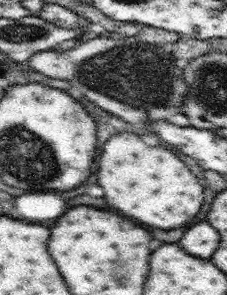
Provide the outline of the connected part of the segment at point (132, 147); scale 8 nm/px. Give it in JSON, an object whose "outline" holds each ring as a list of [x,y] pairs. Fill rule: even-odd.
{"outline":[[[118,133],[106,141],[98,157],[98,185],[104,189],[106,201],[120,213],[160,229],[182,227],[198,215],[204,203],[202,185],[186,163],[162,145],[146,145],[134,133]]]}

